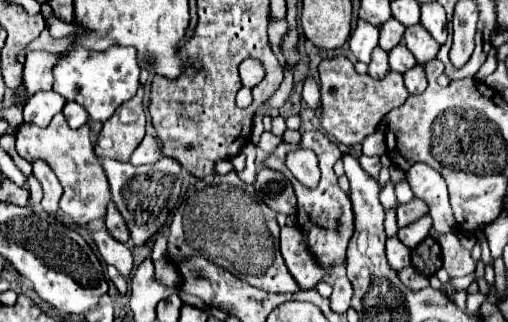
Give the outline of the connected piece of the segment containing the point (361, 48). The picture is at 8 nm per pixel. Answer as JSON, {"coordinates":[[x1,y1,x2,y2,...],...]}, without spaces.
{"coordinates":[[358,19,356,29,352,31,352,35,348,39,348,45,358,61,370,63,370,53,378,45,378,27,364,19]]}

